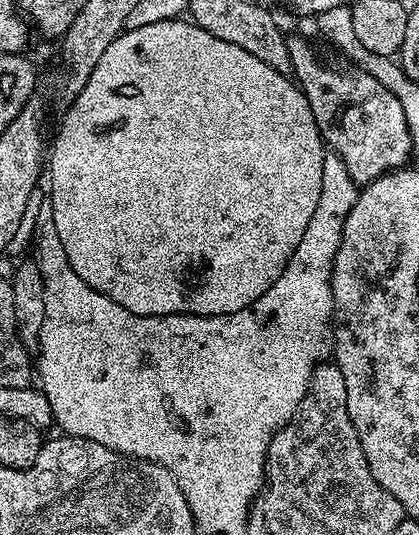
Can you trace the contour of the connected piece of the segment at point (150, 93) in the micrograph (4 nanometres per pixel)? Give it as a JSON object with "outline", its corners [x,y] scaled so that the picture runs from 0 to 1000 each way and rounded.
{"outline":[[[439,34],[377,39],[365,47],[346,47],[332,54],[291,58],[255,84],[255,99],[236,107],[236,121],[217,136],[208,159],[179,181],[174,191],[162,194],[155,217],[146,222],[146,239],[136,245],[136,254],[124,254],[122,273],[112,282],[112,342],[117,335],[117,364],[112,376],[126,393],[126,411],[131,413],[131,436],[141,436],[141,450],[150,458],[150,473],[160,473],[160,488],[169,488],[169,503],[217,533],[236,548],[265,555],[294,578],[303,578],[325,589],[549,589],[582,574],[597,574],[616,555],[637,548],[637,540],[675,510],[675,503],[695,488],[695,473],[704,473],[714,450],[723,450],[723,436],[733,430],[733,419],[740,417],[745,402],[761,376],[761,353],[771,353],[771,293],[780,288],[776,264],[768,260],[761,241],[752,234],[752,219],[742,211],[742,196],[733,181],[718,172],[716,163],[692,142],[666,136],[637,121],[637,114],[618,114],[618,107],[599,107],[589,92],[570,92],[570,84],[551,84],[551,77],[532,77],[494,54],[473,50],[458,39],[444,39]]]}

